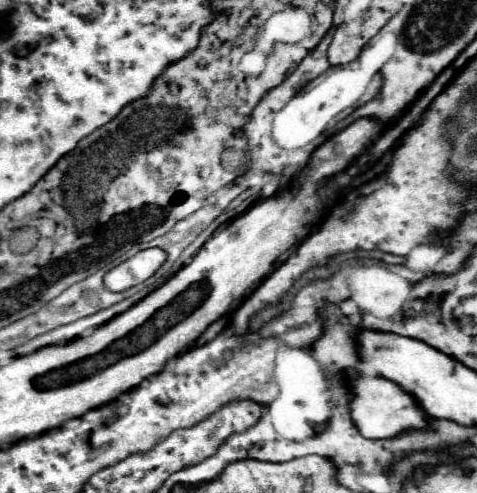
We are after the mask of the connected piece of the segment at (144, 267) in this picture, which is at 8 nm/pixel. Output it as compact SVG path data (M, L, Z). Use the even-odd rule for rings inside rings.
M160 248L140 250L136 256L118 264L104 276L104 286L110 292L122 292L148 280L166 262L166 252Z

